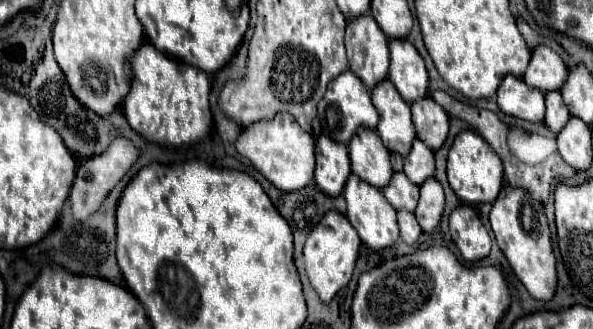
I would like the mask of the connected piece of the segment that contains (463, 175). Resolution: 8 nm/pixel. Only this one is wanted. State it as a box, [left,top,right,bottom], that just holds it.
[447,131,503,203]

